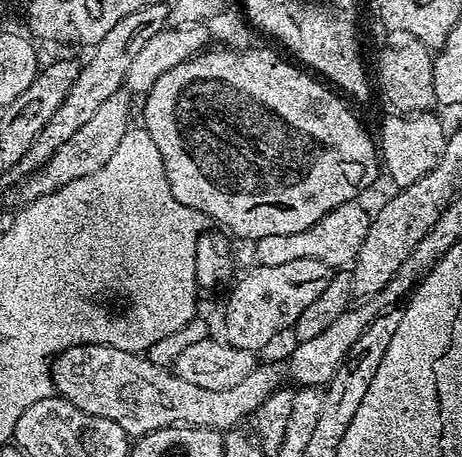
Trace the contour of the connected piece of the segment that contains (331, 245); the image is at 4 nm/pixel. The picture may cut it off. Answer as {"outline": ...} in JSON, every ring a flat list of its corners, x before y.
{"outline":[[347,201,322,215,322,219,318,219,314,227,306,227,306,231,298,231,294,235,266,235,255,242,255,264,274,267,281,263,290,263,294,259,318,259,318,263,333,267,351,266,366,239,369,220,370,213,367,213,360,203]]}

